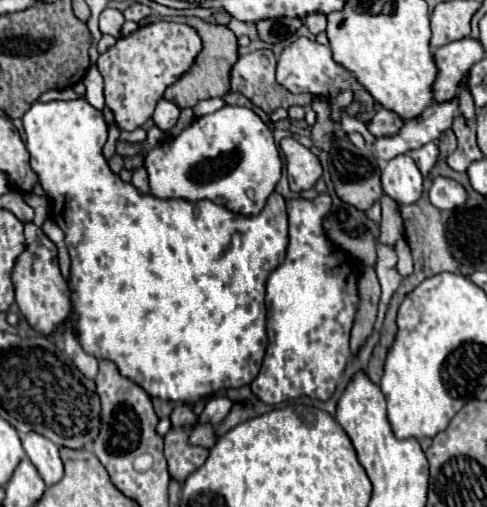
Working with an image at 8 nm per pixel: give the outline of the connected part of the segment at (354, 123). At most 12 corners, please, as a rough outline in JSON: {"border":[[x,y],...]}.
{"border":[[341,114],[341,127],[346,133],[359,132],[367,143],[374,136],[359,119]]}

